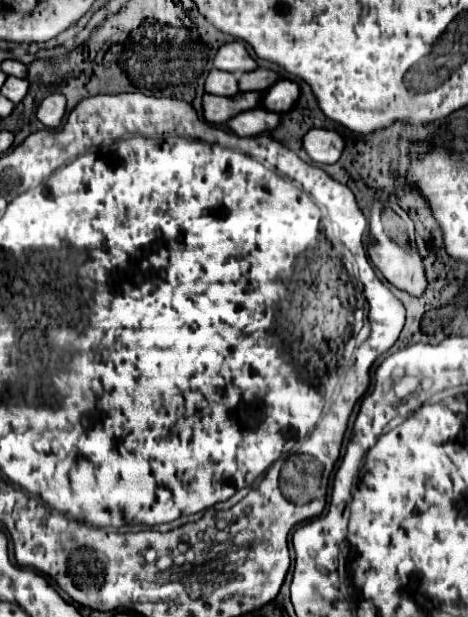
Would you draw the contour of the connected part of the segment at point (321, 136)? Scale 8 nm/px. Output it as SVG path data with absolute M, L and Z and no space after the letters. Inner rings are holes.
M313 128L305 134L303 146L313 162L331 164L341 158L341 154L345 150L345 138L341 134L337 134L335 130Z

